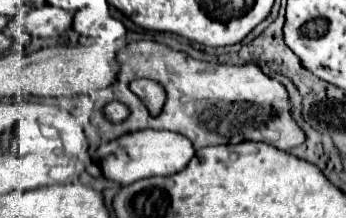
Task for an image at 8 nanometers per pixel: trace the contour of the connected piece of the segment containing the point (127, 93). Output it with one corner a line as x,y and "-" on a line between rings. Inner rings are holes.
132,41
116,55
114,61
118,67
116,81
108,89
104,89
102,95
94,97
94,109
90,117
104,141
138,129
168,129
186,135
194,143
194,149
202,149
208,145
236,145
242,141
262,141
274,145
280,151
290,151
304,143
304,131
290,117
290,103
278,103
288,101
284,85
266,77
252,63
212,65
196,61
156,41
-
140,77
158,81
166,91
166,103
162,107
162,113
156,117
152,117
146,103
130,91
130,81
-
114,99
126,103
132,111
130,117
118,125
106,121
102,115
102,107
-
234,131
246,137
238,137

